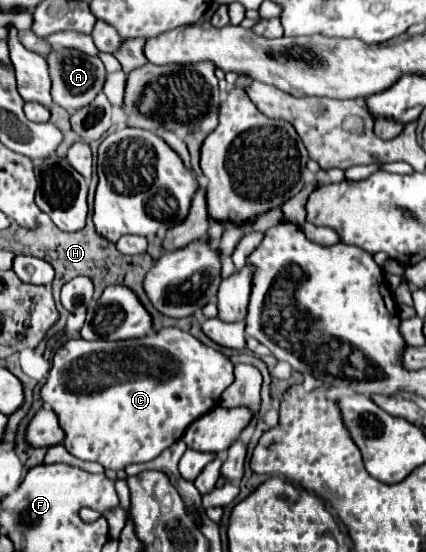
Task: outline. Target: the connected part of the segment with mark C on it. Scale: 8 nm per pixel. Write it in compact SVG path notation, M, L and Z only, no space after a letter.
M170 327L170 329L162 329L162 331L156 331L152 335L146 335L142 339L128 339L128 341L86 341L86 339L72 339L68 343L64 343L58 353L54 355L54 361L52 361L52 369L50 369L50 375L46 379L46 383L42 385L42 399L44 399L44 407L50 407L54 409L54 413L58 415L60 419L60 427L64 429L66 433L66 439L64 439L64 447L78 459L82 461L96 461L100 463L104 469L114 469L114 471L120 471L124 469L126 465L130 463L142 463L142 461L150 461L154 457L158 457L166 447L170 447L172 443L176 443L186 427L198 419L202 413L214 409L218 403L220 403L220 395L224 393L224 389L234 381L234 375L232 375L232 361L220 353L218 349L212 349L208 345L204 345L202 341L198 341L196 337L192 337L190 333L186 331L180 331L176 327Z

